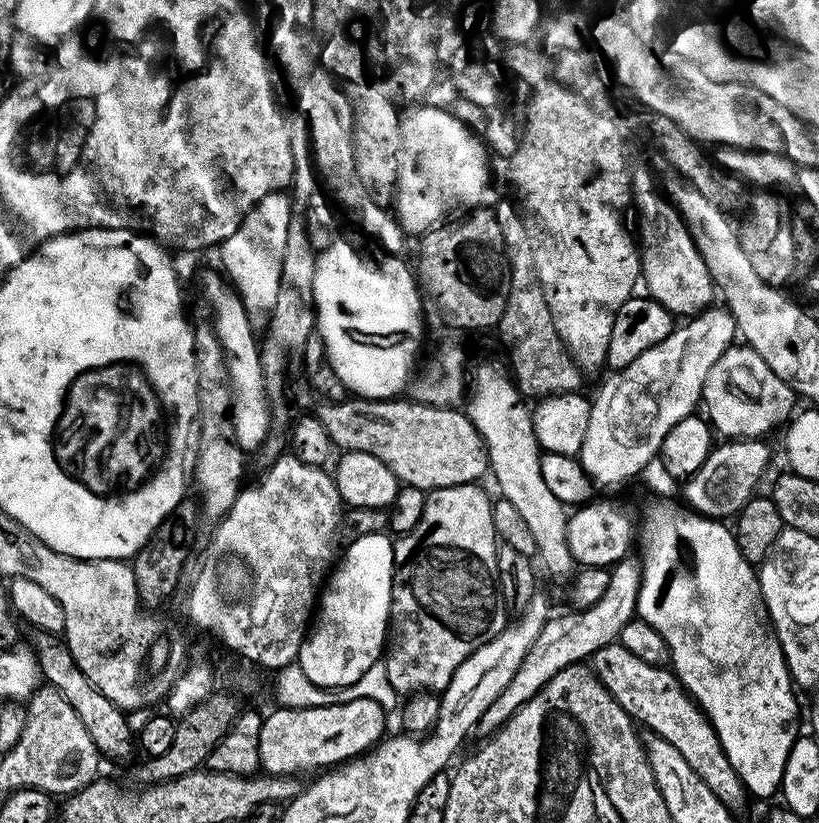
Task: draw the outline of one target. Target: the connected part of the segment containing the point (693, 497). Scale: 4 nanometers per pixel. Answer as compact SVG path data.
M720 442L713 447L704 459L704 465L693 475L687 477L684 492L693 509L701 516L709 518L723 517L726 515L735 517L738 509L753 495L752 487L756 479L764 472L768 460L764 456L748 456L747 443L744 442Z

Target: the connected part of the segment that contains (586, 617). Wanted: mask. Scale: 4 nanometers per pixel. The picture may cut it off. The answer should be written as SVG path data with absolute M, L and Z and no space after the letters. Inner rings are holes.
M630 554L611 567L606 592L598 602L587 609L576 610L574 614L550 617L520 662L510 684L479 718L477 733L482 733L482 736L492 735L513 716L517 709L525 707L530 697L533 697L555 673L589 659L602 646L617 641L625 625L635 615L639 588L640 562L635 555Z

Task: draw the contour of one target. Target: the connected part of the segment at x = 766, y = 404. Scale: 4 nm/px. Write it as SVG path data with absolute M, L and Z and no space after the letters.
M729 346L725 348L724 352L714 362L714 366L710 366L704 382L702 408L708 411L706 416L710 421L711 427L719 435L720 432L724 435L721 437L748 438L744 436L764 436L787 414L790 389L783 380L780 380L768 369L766 362L752 348L747 346L736 347Z

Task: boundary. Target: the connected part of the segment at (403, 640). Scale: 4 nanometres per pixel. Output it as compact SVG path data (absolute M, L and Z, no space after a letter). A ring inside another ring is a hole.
M459 484L458 486L450 486L449 488L437 488L427 493L424 502L424 509L422 510L422 516L420 518L420 521L417 522L417 524L414 526L412 530L403 533L403 535L401 535L399 539L397 539L395 543L393 543L392 545L392 615L390 617L390 627L386 637L386 655L383 657L382 661L385 666L386 674L388 675L390 686L393 687L393 690L395 690L397 694L404 694L404 692L406 692L405 694L443 693L444 688L450 682L450 678L454 674L454 670L458 670L458 666L462 666L462 662L466 658L470 658L470 654L474 654L474 650L478 650L478 646L482 646L485 640L489 639L490 633L493 631L492 619L494 619L496 616L496 604L498 605L498 589L496 587L496 577L494 575L494 565L496 563L496 549L498 547L498 537L496 534L494 522L492 521L492 506L493 506L493 501L491 499L488 500L487 494L484 493L483 490L480 489L480 486L477 486L476 484Z

